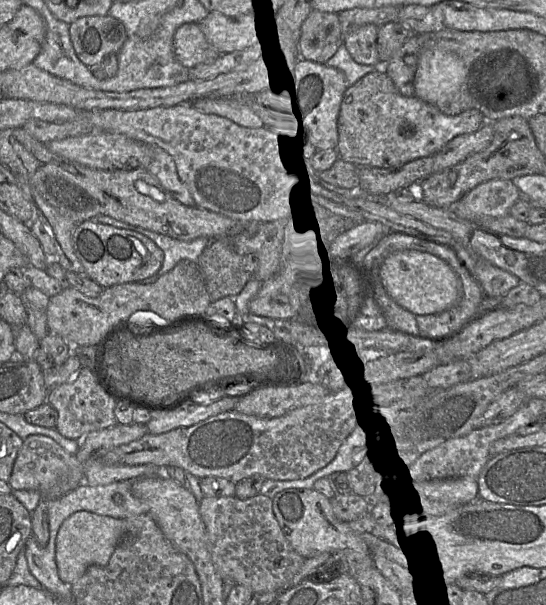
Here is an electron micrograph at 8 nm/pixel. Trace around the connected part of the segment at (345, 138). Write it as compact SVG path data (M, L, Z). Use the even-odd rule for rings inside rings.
M377 67L344 93L337 119L336 150L341 159L356 166L395 168L432 156L454 137L473 133L483 123L485 118L477 109L450 116L416 96L401 95L384 70Z

